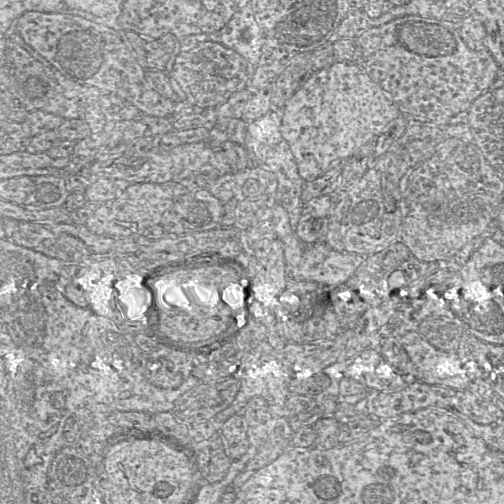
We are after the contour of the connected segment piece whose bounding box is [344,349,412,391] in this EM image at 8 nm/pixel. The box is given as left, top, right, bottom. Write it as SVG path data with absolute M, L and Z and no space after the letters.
M378 349L365 350L351 360L344 376L357 374L370 390L377 391L398 391L412 380L397 373Z

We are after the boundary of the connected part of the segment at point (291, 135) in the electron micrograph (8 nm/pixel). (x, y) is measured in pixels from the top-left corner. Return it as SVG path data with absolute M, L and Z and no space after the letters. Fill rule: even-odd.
M335 62L331 67L321 70L309 79L298 93L286 104L282 110L281 134L293 151L299 167L302 170L303 178L306 181L315 181L324 177L328 172L341 165L343 162L348 162L356 156L357 152L362 147L387 132L391 128L392 123L401 116L403 115L392 95L375 82L363 68L358 65L347 65Z

